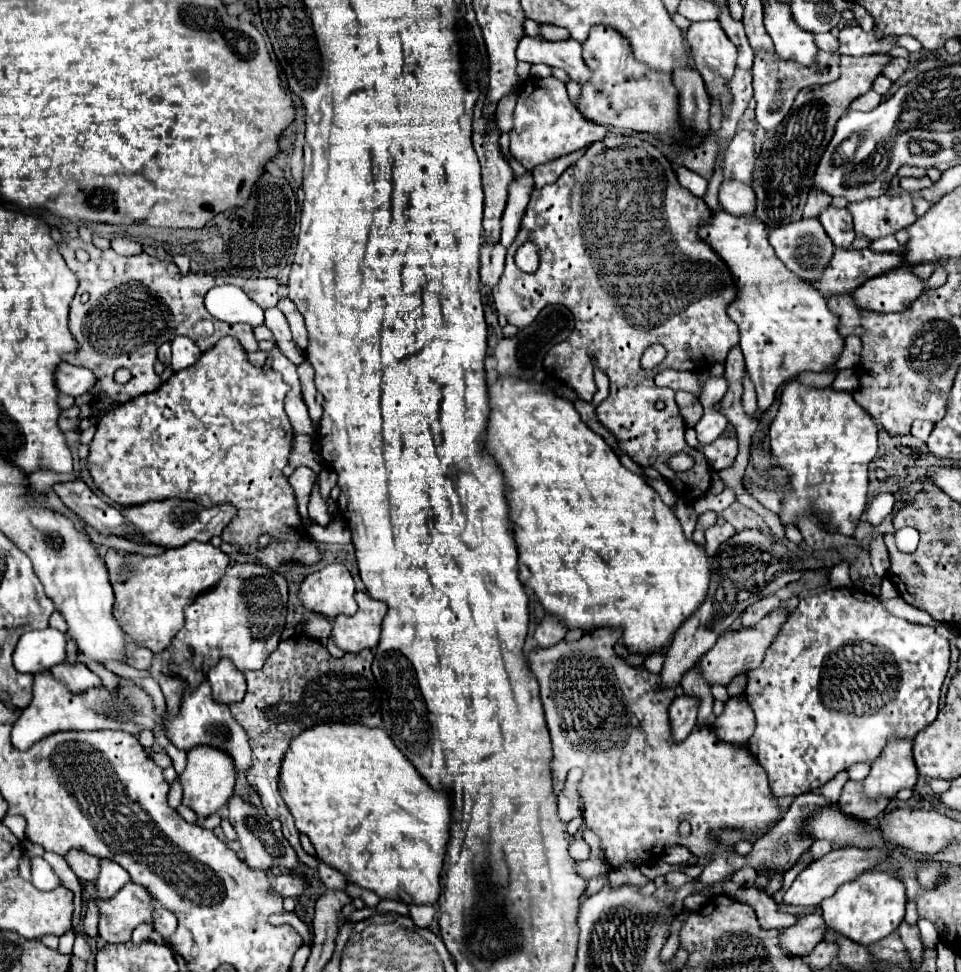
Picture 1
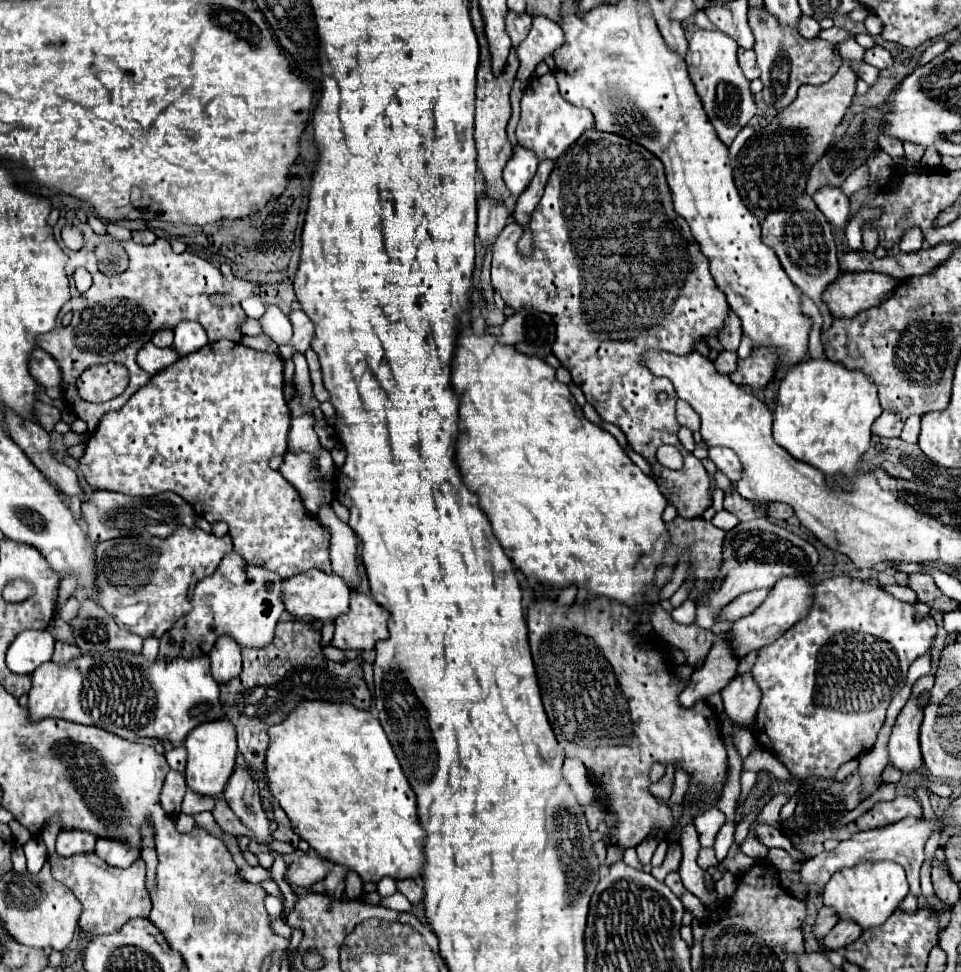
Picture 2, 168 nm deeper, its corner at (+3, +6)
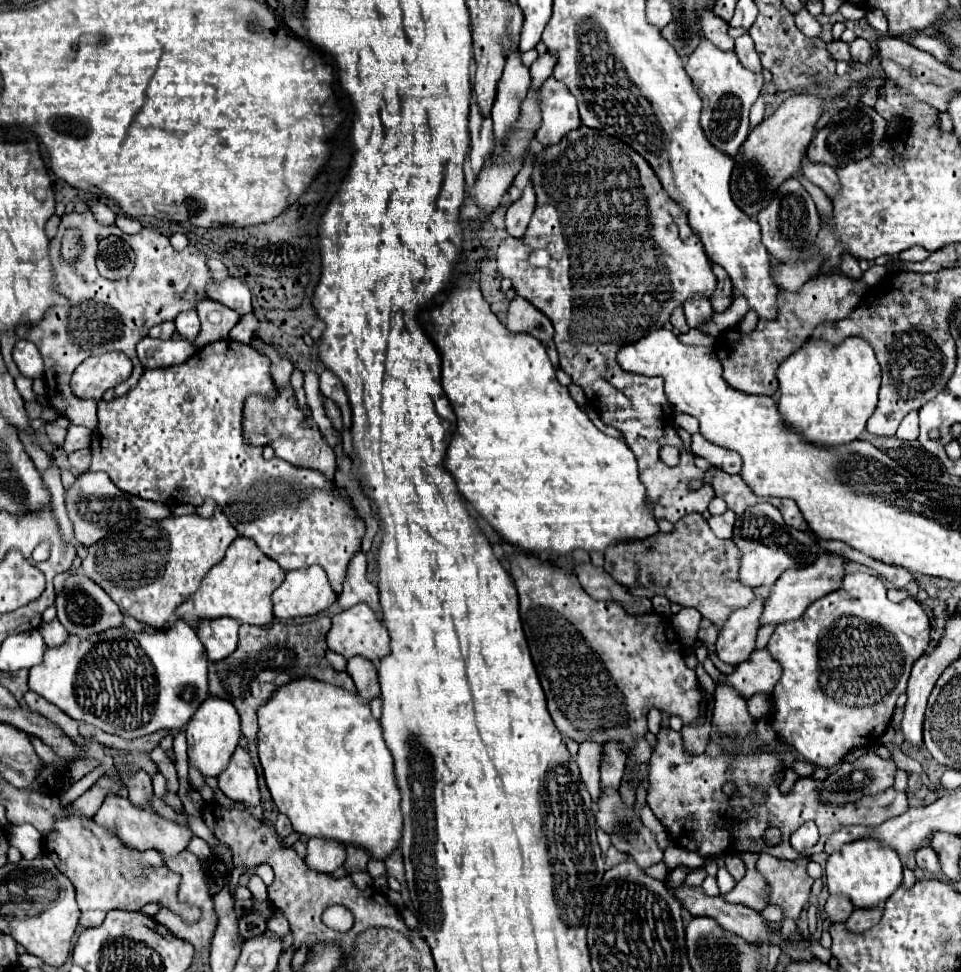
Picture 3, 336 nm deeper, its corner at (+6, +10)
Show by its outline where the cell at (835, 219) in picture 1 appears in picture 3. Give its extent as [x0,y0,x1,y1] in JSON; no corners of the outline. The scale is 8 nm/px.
[801,158,841,198]

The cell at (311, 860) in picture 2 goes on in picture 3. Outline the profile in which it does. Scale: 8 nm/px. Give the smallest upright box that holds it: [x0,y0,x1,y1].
[305,838,345,874]

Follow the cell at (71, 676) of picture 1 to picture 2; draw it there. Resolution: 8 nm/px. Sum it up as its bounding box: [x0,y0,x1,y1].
[52,642,80,662]

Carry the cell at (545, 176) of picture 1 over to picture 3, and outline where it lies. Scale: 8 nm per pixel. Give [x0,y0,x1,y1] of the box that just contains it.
[505,180,535,238]

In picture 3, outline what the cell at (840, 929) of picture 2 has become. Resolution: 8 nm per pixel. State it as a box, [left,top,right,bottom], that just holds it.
[845,906,883,934]

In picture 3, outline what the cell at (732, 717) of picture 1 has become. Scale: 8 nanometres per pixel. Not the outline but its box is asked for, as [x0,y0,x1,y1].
[703,650,781,700]

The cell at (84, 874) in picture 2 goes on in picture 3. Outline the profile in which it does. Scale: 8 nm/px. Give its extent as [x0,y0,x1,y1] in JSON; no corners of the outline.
[45,814,201,928]

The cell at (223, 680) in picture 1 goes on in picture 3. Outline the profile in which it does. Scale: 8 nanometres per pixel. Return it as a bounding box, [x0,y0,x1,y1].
[197,618,239,662]

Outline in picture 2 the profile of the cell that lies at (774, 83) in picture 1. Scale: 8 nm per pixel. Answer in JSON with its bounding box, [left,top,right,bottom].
[748,6,842,110]

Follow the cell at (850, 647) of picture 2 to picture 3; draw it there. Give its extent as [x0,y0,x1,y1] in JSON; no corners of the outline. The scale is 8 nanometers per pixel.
[767,574,931,770]

